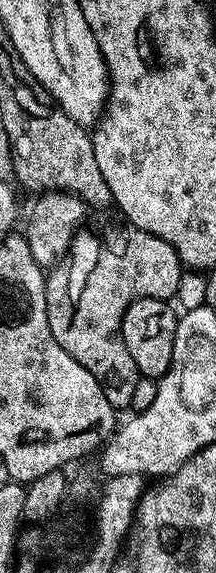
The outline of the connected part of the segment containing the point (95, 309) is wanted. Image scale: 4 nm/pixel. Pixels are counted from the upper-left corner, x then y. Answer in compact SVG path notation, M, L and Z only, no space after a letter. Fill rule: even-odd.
M88 219L83 227L75 232L69 253L71 265L67 268L67 312L52 315L51 329L53 338L77 362L97 378L97 382L105 390L105 398L117 410L130 409L133 392L141 382L137 366L133 362L133 354L123 341L123 318L129 306L138 300L153 298L170 301L171 295L179 288L179 268L181 261L173 246L161 238L148 232L142 232L127 222L118 224L115 220Z

